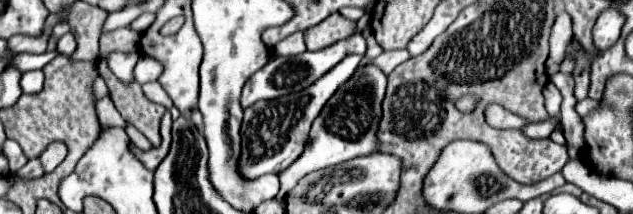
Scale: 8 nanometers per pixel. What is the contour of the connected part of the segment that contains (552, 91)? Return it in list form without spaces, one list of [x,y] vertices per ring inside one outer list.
[[[547,84],[545,90],[543,90],[543,94],[545,94],[545,106],[547,106],[547,110],[551,114],[561,114],[561,100],[563,100],[561,92],[553,84]]]

